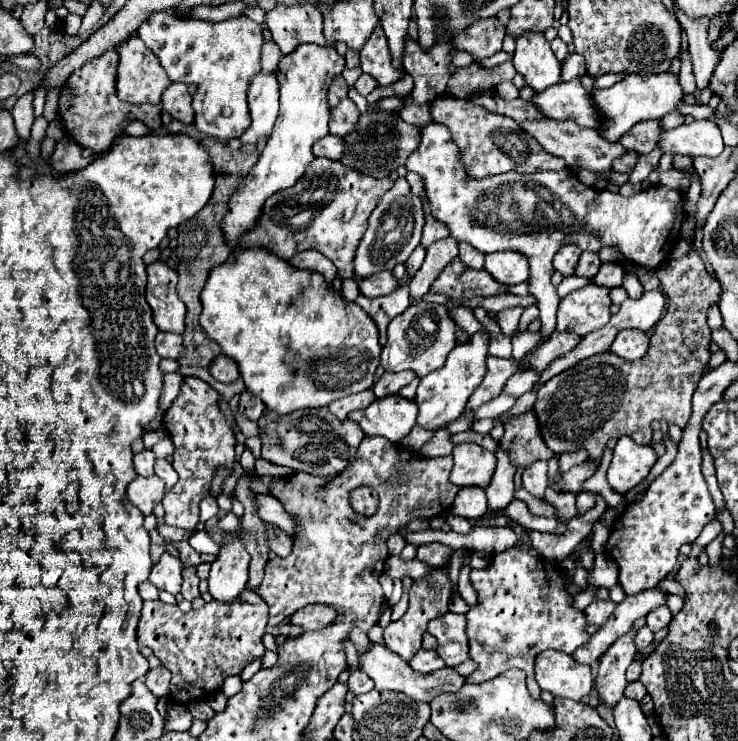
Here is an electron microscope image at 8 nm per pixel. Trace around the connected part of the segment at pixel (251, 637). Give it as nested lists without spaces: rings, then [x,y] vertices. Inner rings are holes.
[[[244,590],[232,604],[212,600],[204,604],[200,610],[188,610],[188,612],[182,612],[178,606],[170,606],[160,600],[148,600],[142,606],[136,634],[138,634],[138,642],[148,646],[154,652],[154,656],[172,672],[172,682],[170,682],[172,702],[188,706],[192,702],[208,698],[212,692],[218,692],[228,676],[240,676],[242,670],[252,660],[264,656],[266,648],[262,644],[262,636],[266,634],[266,622],[268,622],[266,602],[256,592]]]

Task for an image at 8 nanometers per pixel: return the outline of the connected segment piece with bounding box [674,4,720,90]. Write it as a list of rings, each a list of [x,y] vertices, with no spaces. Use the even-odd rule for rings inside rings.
[[[674,4],[674,12],[676,12],[676,18],[678,18],[680,26],[686,32],[696,86],[700,90],[704,90],[708,86],[708,82],[710,82],[710,76],[712,76],[718,60],[720,60],[720,56],[716,56],[716,52],[712,52],[710,42],[708,42],[710,20],[706,16],[702,16],[702,18],[688,18],[676,4]]]

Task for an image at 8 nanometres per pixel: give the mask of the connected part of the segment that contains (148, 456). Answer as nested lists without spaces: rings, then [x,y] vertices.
[[[144,450],[144,452],[138,452],[134,454],[132,462],[134,462],[134,468],[140,476],[152,476],[154,474],[154,452],[152,450]]]

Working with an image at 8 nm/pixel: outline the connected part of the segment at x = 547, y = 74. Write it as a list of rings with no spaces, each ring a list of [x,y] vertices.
[[[524,34],[516,40],[514,52],[514,68],[524,76],[526,86],[534,92],[542,92],[544,88],[560,82],[560,62],[550,50],[550,42],[544,40],[544,34]]]

